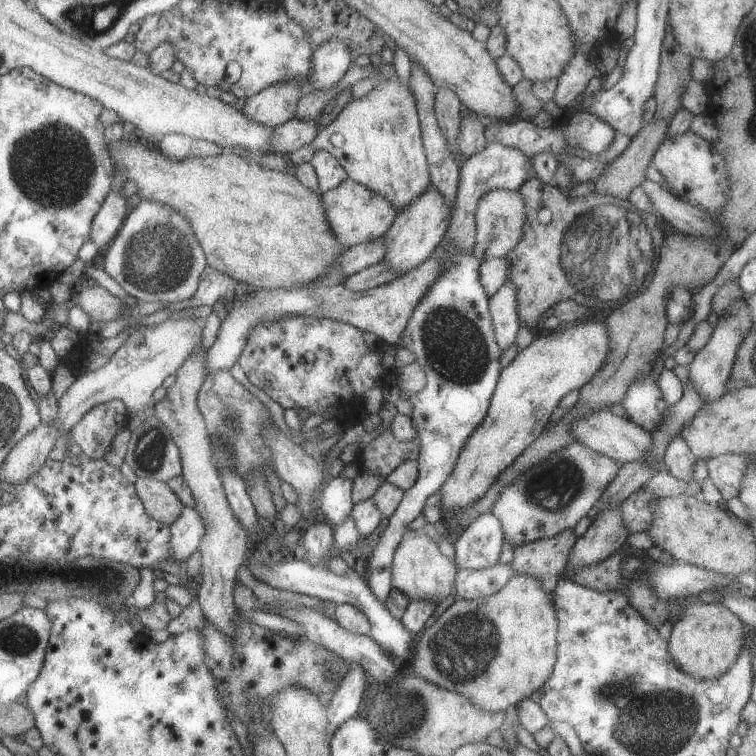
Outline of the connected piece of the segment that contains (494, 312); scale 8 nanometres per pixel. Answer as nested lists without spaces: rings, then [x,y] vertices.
[[[510,280],[496,292],[496,295],[489,298],[495,338],[501,351],[506,351],[516,343],[521,326],[518,304],[516,286]]]

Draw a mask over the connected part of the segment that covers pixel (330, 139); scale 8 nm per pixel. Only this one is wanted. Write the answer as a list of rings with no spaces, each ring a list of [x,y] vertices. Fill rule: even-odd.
[[[397,77],[380,78],[366,97],[350,100],[336,120],[322,130],[312,147],[334,155],[349,179],[382,195],[398,213],[431,186],[415,96]]]

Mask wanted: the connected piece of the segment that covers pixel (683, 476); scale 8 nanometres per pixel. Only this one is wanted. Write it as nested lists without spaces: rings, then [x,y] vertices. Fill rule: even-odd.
[[[681,435],[673,436],[665,451],[664,466],[678,479],[692,482],[697,457],[692,453]]]

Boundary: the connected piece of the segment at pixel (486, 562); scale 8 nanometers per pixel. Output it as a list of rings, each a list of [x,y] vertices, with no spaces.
[[[493,514],[478,516],[453,544],[458,569],[486,569],[499,563],[503,527]]]

